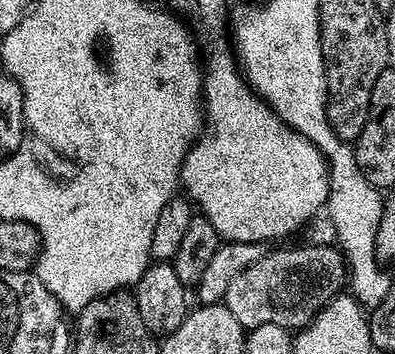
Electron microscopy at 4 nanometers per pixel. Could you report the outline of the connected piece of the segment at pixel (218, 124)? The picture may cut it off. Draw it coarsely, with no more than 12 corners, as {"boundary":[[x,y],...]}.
{"boundary":[[204,55],[204,126],[180,187],[223,240],[298,231],[330,168]]}

